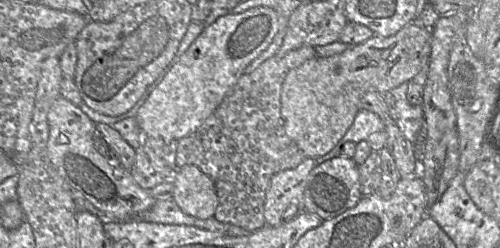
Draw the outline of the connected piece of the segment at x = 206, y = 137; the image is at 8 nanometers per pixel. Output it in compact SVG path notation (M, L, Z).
M304 45L284 57L270 57L252 73L242 74L221 104L190 135L178 140L175 167L195 165L215 184L218 206L213 217L236 225L247 232L265 224L264 204L271 178L280 171L293 169L306 157L291 140L282 124L281 89L287 73L318 56L314 47Z

